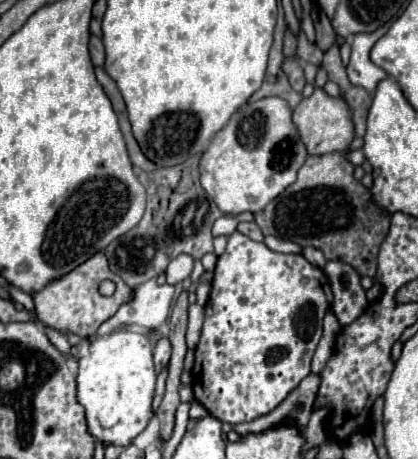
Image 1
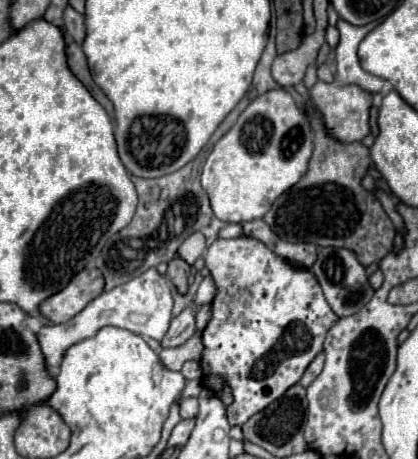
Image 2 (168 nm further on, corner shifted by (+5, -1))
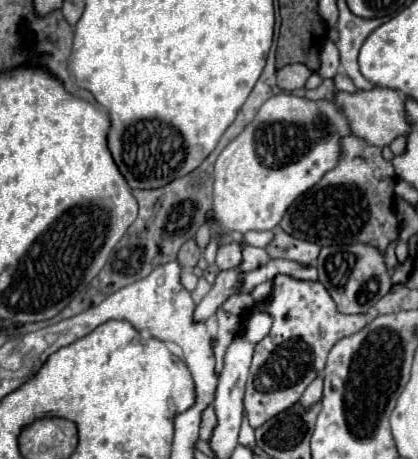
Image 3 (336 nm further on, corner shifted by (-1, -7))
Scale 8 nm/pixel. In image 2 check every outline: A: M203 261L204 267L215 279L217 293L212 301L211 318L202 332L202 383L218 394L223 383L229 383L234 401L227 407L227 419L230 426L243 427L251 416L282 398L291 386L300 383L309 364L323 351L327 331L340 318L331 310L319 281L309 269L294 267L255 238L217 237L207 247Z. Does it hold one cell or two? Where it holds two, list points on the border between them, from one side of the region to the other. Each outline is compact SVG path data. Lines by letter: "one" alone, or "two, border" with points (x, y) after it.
A: one

